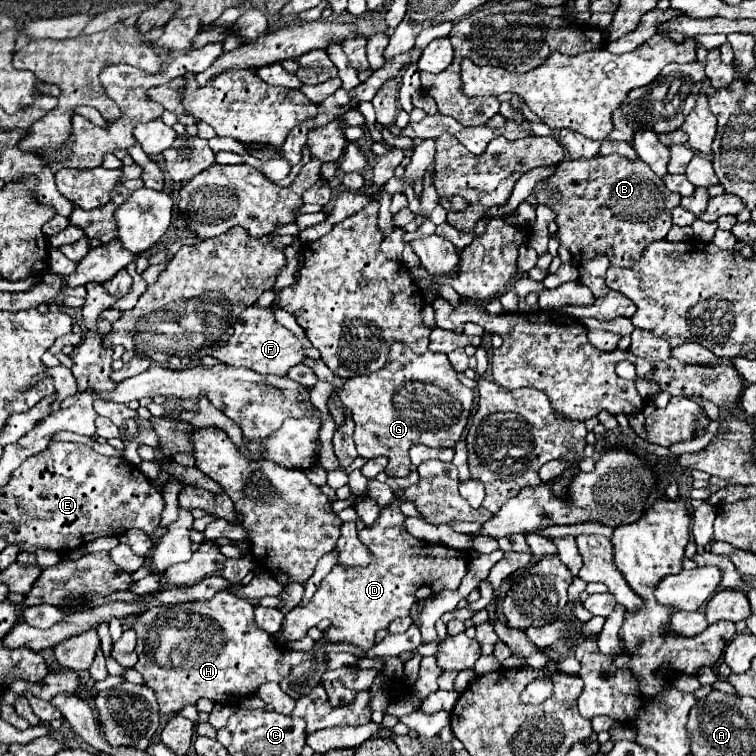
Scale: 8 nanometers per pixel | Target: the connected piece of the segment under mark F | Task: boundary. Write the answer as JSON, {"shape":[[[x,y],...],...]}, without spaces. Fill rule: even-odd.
{"shape":[[[255,305],[243,309],[239,317],[233,323],[233,335],[229,341],[217,349],[211,349],[211,357],[215,357],[221,365],[233,365],[233,367],[247,367],[251,371],[257,371],[261,375],[277,375],[287,377],[289,369],[293,365],[303,363],[307,357],[305,347],[297,335],[287,331],[283,325],[277,323],[273,315],[273,307],[259,309]]]}

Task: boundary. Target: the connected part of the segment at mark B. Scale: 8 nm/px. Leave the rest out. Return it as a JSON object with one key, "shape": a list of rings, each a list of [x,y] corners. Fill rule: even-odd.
{"shape":[[[617,155],[563,161],[547,183],[561,191],[561,201],[551,201],[549,193],[539,193],[539,201],[557,211],[559,243],[571,251],[577,263],[607,253],[613,265],[633,265],[649,243],[667,237],[671,229],[671,209],[681,201],[681,195],[669,193],[661,177],[651,173],[649,165]]]}

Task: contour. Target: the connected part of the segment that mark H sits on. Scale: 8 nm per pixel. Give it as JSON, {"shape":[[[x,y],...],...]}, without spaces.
{"shape":[[[227,589],[205,601],[147,609],[137,617],[133,629],[137,633],[135,651],[139,655],[139,661],[133,665],[133,669],[143,675],[143,685],[153,689],[161,715],[179,713],[183,707],[195,705],[203,697],[211,699],[213,703],[235,703],[251,697],[263,683],[279,683],[289,673],[289,667],[279,665],[283,649],[273,643],[273,637],[267,631],[257,627],[253,605],[247,599],[235,597]]]}

